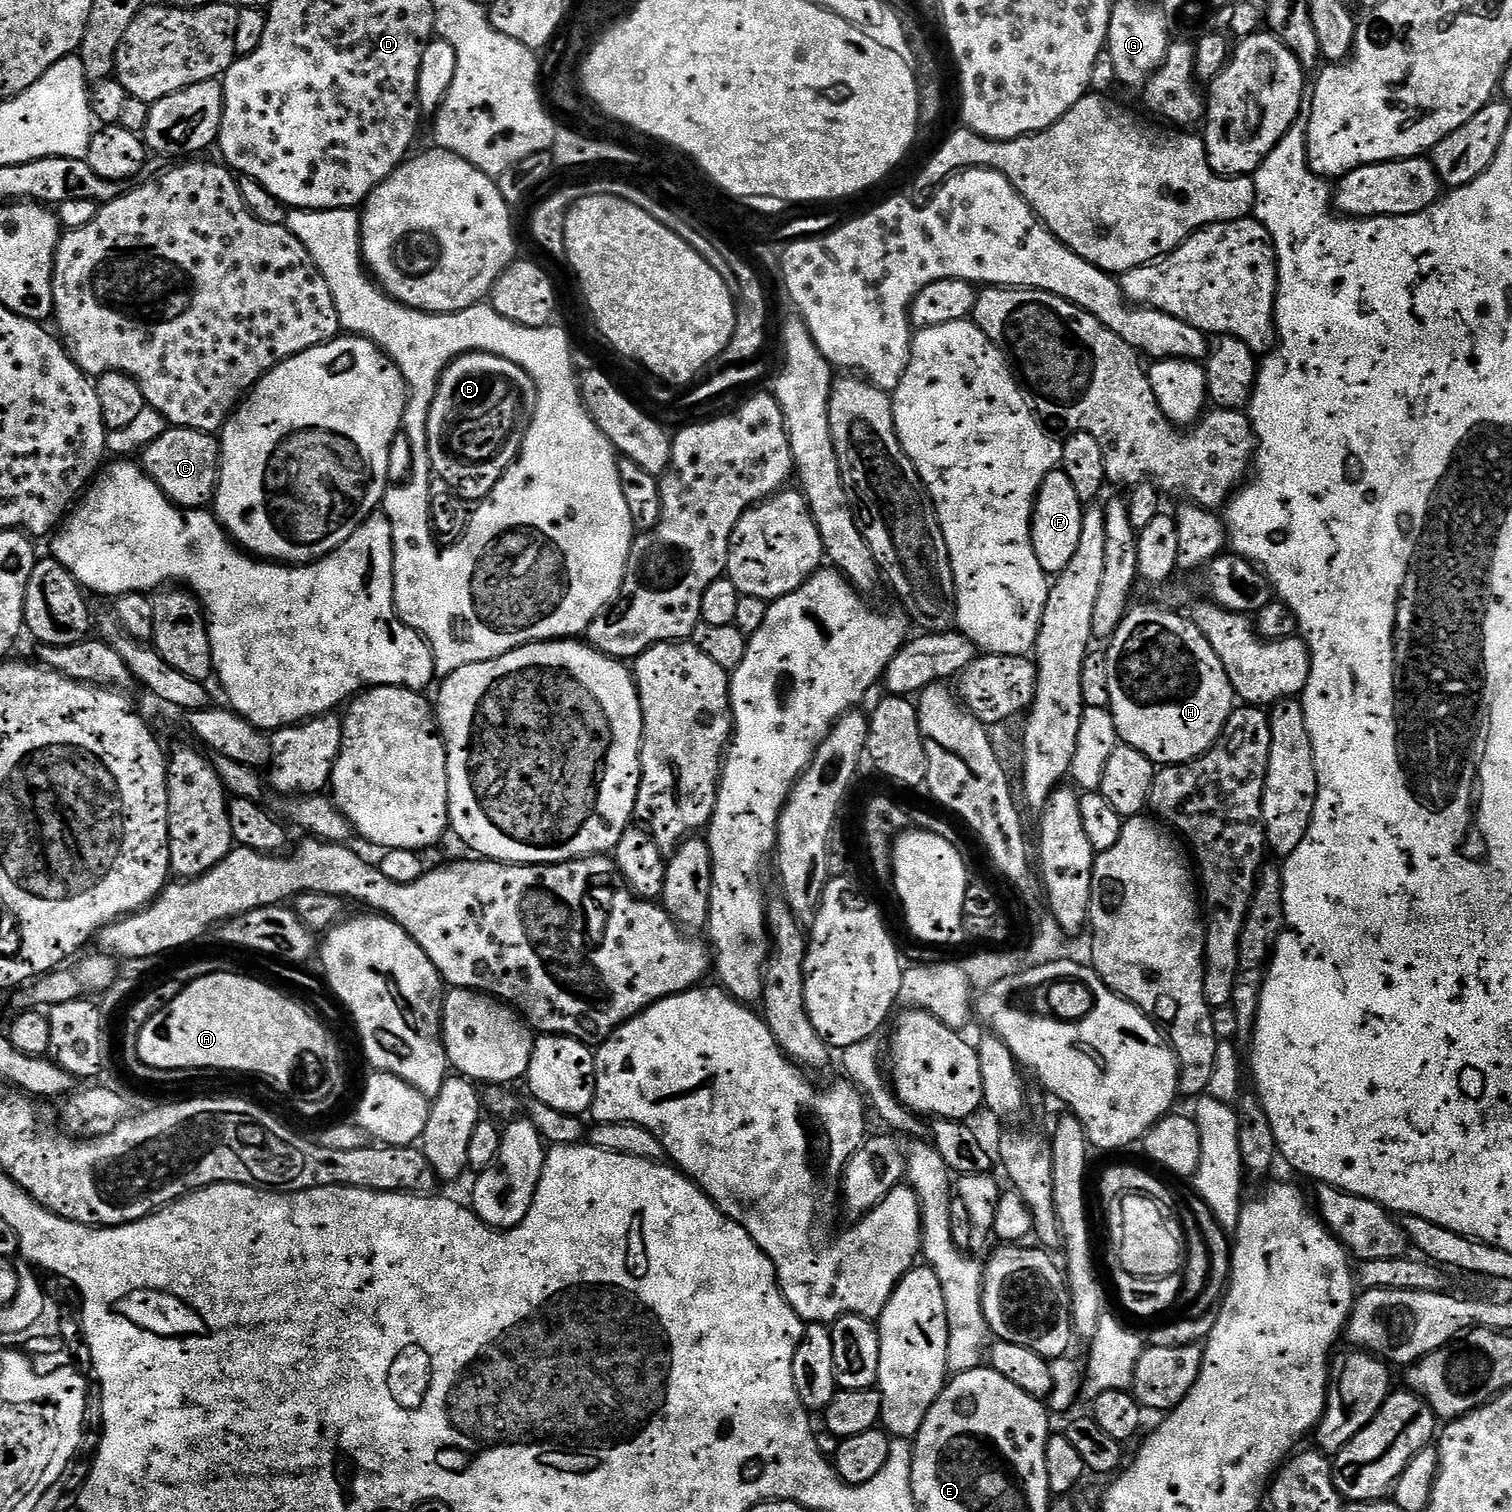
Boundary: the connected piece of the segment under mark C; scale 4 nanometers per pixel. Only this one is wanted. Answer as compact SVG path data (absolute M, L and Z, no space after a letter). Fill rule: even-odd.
M168 426L157 441L150 442L143 450L142 457L144 457L144 460L142 459L144 471L177 508L204 508L213 503L216 483L220 480L220 441L213 433Z

